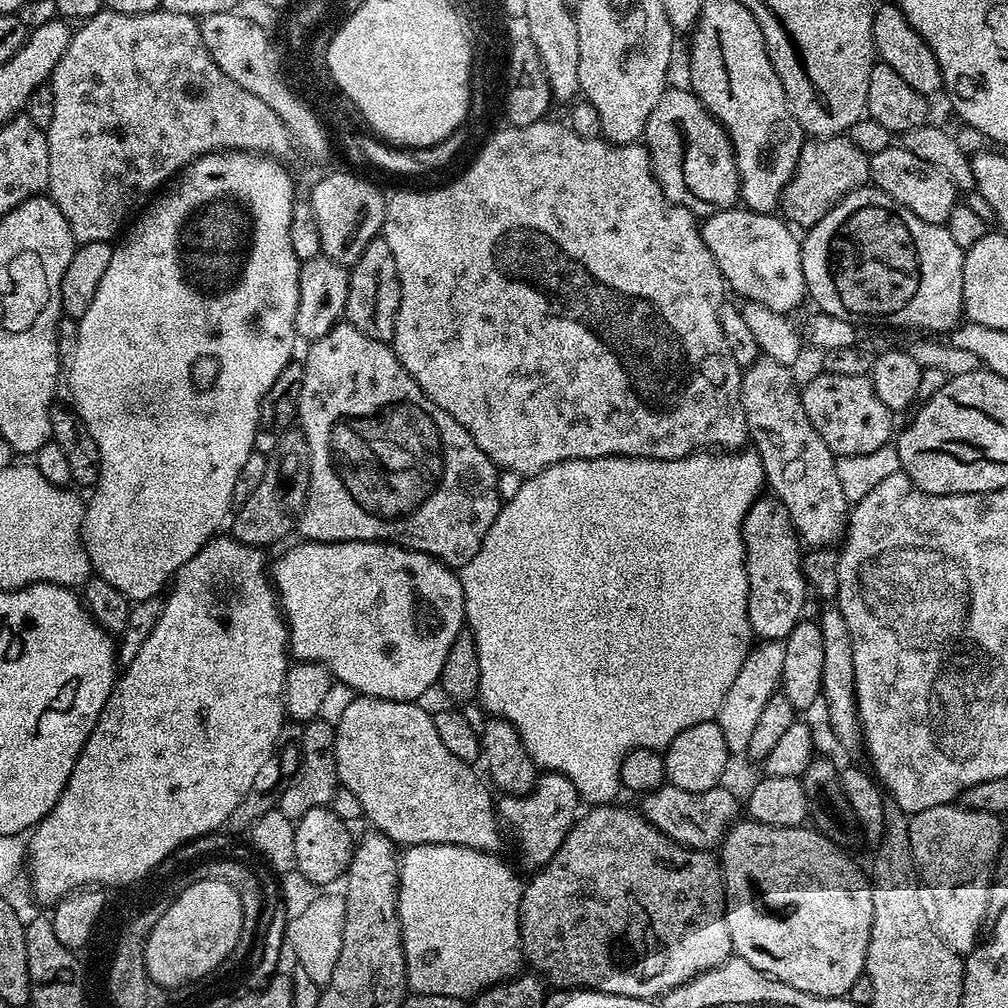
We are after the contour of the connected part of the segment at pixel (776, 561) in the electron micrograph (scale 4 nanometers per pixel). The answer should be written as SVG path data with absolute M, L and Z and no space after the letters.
M761 494L750 506L744 519L744 569L748 571L748 617L753 633L764 642L783 642L788 639L790 630L801 619L800 611L804 600L800 595L806 592L806 581L802 567L802 541L792 525L790 514L781 500L775 495Z

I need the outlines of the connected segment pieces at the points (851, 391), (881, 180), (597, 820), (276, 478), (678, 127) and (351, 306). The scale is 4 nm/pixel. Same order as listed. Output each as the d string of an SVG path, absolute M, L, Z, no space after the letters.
M829 372L819 375L808 385L803 385L800 397L810 422L814 422L814 430L822 434L822 442L826 442L826 446L830 446L837 457L870 454L870 450L878 450L893 439L894 414L882 406L868 376L846 378L842 374Z
M891 146L881 153L874 153L868 162L870 180L880 191L885 192L894 202L906 206L910 214L918 214L922 222L947 225L950 210L958 202L956 187L942 174L942 170L934 170L930 162L918 158L918 154L910 154L903 146Z
M619 803L601 804L592 806L587 809L572 825L570 834L566 834L566 838L562 842L560 849L554 854L554 858L550 858L550 862L544 865L535 873L536 876L532 881L524 884L524 897L520 903L520 950L523 959L526 961L533 973L539 974L549 985L555 986L560 990L571 990L574 988L589 988L592 992L605 992L606 994L618 994L626 998L642 998L643 1000L655 1001L657 998L663 997L666 992L673 992L678 986L682 986L687 980L693 980L698 974L702 974L706 970L716 968L722 962L726 962L733 955L732 939L730 938L730 930L726 926L726 918L724 917L724 873L720 871L720 861L711 851L697 850L688 848L685 844L674 842L665 832L659 832L639 811L636 812L632 808L619 808Z
M289 430L277 439L276 453L269 459L266 474L258 485L258 490L254 490L254 494L250 494L250 498L246 498L246 502L235 509L230 520L231 536L243 544L269 546L268 544L278 543L297 527L309 486L308 443L303 432Z
M665 89L644 127L643 143L648 150L650 165L656 182L671 204L680 205L700 218L724 212L737 205L740 198L740 175L737 174L736 157L725 130L704 108L704 104L691 89Z
M382 238L374 239L370 246L366 246L366 250L362 250L362 258L358 258L358 262L351 265L343 319L358 330L362 330L362 334L388 342L395 334L395 316L398 314L399 302L398 269L390 246Z

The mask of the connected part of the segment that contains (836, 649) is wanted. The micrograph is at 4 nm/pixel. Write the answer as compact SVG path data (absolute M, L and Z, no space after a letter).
M825 601L818 615L822 630L822 704L828 707L828 724L836 735L836 740L844 748L860 748L862 733L860 715L856 705L856 683L854 682L854 642L850 638L850 626L842 618L841 608L833 601Z

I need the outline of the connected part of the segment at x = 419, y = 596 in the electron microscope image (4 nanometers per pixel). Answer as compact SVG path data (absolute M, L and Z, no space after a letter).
M304 540L293 548L288 548L276 561L270 564L270 579L275 587L279 607L286 617L290 633L290 652L297 661L314 660L328 667L337 681L352 688L362 696L377 696L383 700L419 701L419 696L427 694L431 688L437 687L442 666L446 662L446 654L450 654L450 646L454 646L454 638L465 631L464 591L460 585L459 575L448 565L437 560L435 556L427 556L424 552L413 552L410 548L383 540L347 540L346 542L318 542Z

